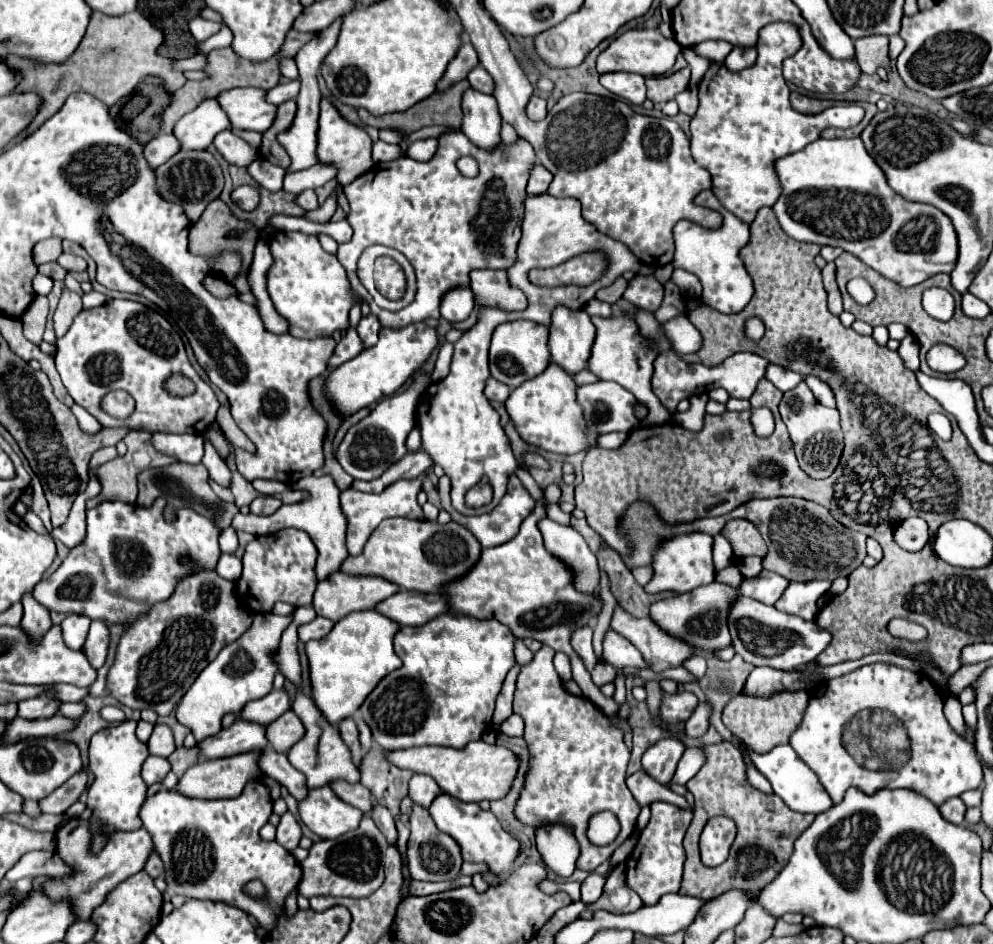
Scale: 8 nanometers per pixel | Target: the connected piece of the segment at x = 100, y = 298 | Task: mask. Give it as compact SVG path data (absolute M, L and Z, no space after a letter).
M96 291L86 293L82 299L84 299L84 309L94 309L94 307L100 307L100 305L104 305L104 303L108 301L108 297L106 297L106 295L96 293Z

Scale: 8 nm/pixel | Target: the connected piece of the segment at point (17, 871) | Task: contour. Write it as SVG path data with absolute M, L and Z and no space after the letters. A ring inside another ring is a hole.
M30 851L6 873L6 879L14 883L22 877L38 877L38 875L72 877L72 869L54 851Z

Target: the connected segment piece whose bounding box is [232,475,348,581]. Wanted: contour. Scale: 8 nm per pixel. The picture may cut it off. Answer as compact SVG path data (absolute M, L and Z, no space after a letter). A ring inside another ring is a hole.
M324 475L324 477L300 479L296 485L300 485L300 489L310 489L310 497L300 501L300 503L294 503L294 505L282 505L276 513L272 513L268 517L258 517L254 513L248 513L248 515L236 513L236 517L232 521L232 527L236 531L246 531L246 533L252 533L252 535L276 533L278 529L284 529L284 527L294 527L294 529L306 531L310 535L310 539L314 541L316 549L318 549L316 575L318 575L318 581L320 581L320 579L328 577L332 571L340 569L342 561L348 557L346 541L344 541L344 537L346 537L346 515L340 509L340 501L338 501L340 491L338 491L332 477Z

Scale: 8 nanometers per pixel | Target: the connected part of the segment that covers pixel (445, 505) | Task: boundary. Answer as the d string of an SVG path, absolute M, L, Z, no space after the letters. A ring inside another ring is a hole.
M446 475L440 477L438 493L440 493L440 499L442 499L442 509L446 509L456 523L468 527L468 529L476 535L476 539L480 541L482 547L496 547L496 545L502 545L502 543L514 539L516 533L518 533L518 529L520 529L520 523L522 523L522 521L534 511L534 507L536 507L536 501L530 497L530 493L524 489L524 485L520 483L520 479L514 477L514 475L512 475L510 481L508 481L508 491L506 491L504 499L502 499L490 513L479 516L467 517L458 513L456 509L452 509L452 505L450 505L450 479L448 479Z

